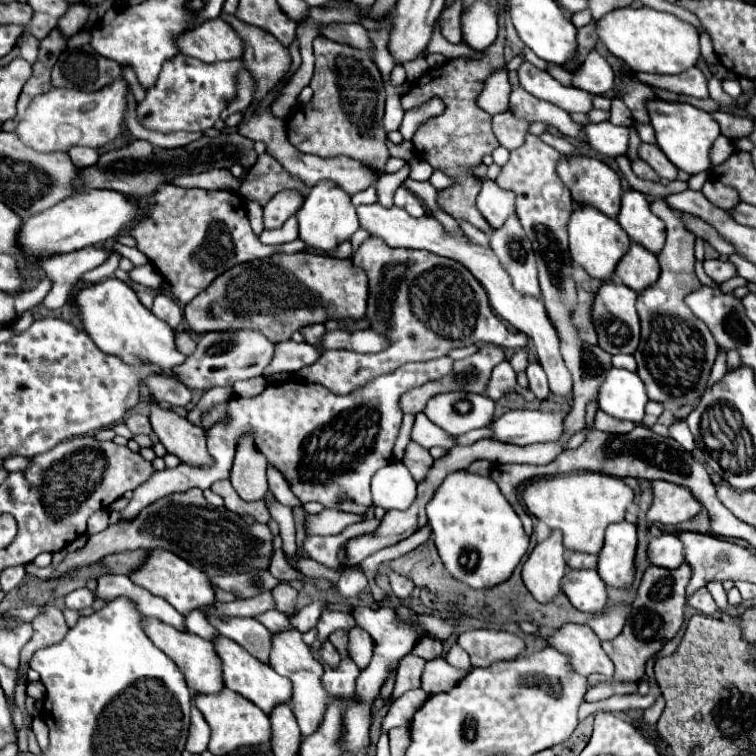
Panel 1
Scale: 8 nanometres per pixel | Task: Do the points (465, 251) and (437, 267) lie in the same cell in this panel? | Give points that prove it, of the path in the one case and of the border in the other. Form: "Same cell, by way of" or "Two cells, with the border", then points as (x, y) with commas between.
Two cells, with the border (403, 248), (428, 250), (433, 254), (437, 254), (437, 256), (452, 258), (465, 266), (483, 287)

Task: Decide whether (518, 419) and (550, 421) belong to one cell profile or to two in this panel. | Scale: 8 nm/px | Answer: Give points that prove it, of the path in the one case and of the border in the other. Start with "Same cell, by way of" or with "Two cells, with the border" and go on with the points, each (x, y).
Same cell, by way of (534, 424)

